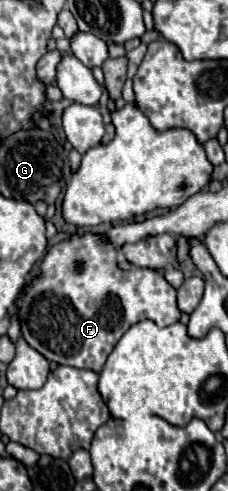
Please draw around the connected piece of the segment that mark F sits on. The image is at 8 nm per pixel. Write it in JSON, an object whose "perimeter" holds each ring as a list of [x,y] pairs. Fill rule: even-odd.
{"perimeter":[[[76,234],[66,242],[58,242],[48,250],[40,272],[42,276],[28,284],[18,300],[18,318],[26,342],[60,366],[100,372],[108,354],[132,324],[152,320],[164,328],[180,318],[176,290],[166,278],[144,268],[120,270],[116,248],[106,242],[104,234]],[[76,256],[82,256],[84,262],[82,274],[74,274]]]}

